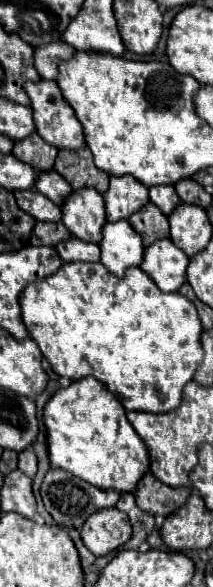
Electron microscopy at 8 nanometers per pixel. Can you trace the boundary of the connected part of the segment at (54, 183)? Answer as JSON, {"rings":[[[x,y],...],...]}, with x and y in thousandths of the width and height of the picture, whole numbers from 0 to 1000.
{"rings":[[[263,288],[178,298],[169,322],[197,332],[216,332],[235,342],[254,342],[263,349],[282,349],[338,329],[338,319],[319,319],[319,312],[300,312],[300,302]]]}

